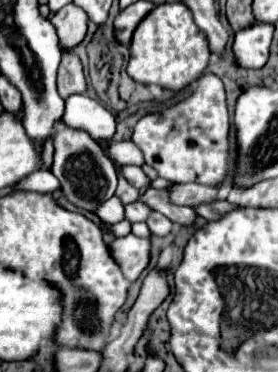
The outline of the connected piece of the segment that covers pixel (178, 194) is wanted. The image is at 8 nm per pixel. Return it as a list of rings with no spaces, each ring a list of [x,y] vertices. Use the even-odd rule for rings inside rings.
[[[174,184],[170,192],[172,192],[172,202],[192,208],[218,200],[218,188],[204,184]]]

